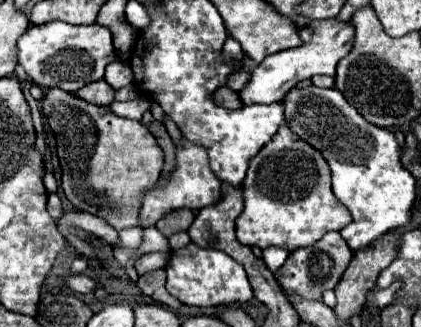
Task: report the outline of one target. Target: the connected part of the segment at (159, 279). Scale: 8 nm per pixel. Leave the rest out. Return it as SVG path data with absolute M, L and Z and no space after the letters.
M164 269L146 273L144 277L138 279L138 287L140 287L140 291L142 291L144 295L148 295L148 297L152 297L154 301L158 301L158 303L166 305L168 309L176 311L182 303L180 303L176 297L172 297L172 295L166 291L164 285L166 285L166 271L164 271Z

